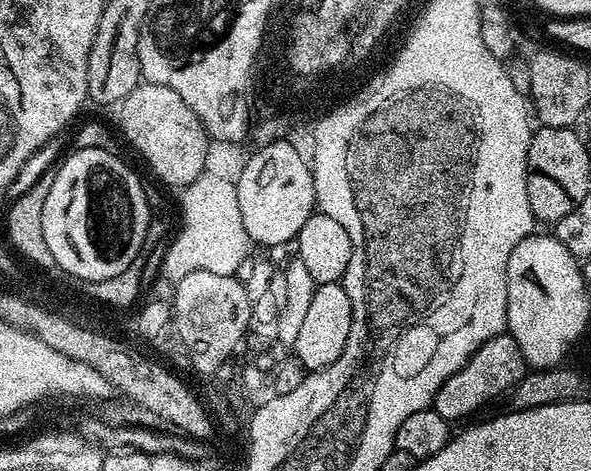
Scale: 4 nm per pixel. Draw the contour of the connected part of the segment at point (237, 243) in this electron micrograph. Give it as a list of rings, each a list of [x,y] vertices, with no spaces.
[[[205,172],[195,183],[184,186],[182,193],[183,227],[163,259],[162,276],[174,283],[199,270],[234,276],[251,248],[240,214],[236,184]]]

